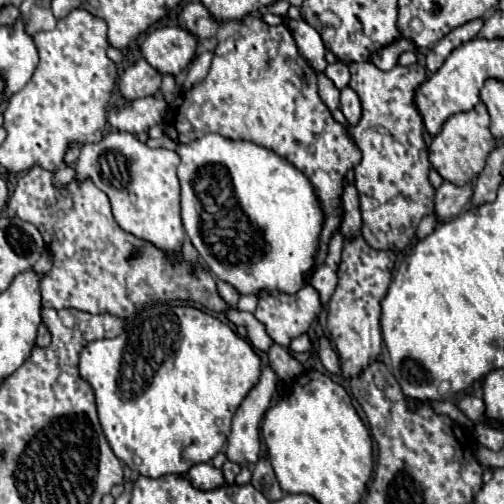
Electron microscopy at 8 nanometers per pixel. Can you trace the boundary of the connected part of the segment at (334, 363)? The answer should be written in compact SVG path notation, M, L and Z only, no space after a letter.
M320 338L320 348L318 348L318 354L320 354L320 360L324 364L324 368L330 372L330 374L340 374L340 360L338 360L338 354L328 346L330 342L326 338Z

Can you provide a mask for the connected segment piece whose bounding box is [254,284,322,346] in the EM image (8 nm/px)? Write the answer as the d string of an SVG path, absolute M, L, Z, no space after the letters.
M308 284L304 290L288 296L262 296L254 316L266 326L272 340L280 346L288 346L294 338L308 332L312 320L320 314L320 298Z

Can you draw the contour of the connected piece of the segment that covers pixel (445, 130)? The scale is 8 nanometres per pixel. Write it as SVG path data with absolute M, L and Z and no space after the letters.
M480 102L474 110L458 112L444 122L442 130L432 138L430 162L444 180L456 186L466 186L476 174L484 170L486 156L490 154L492 148L494 138L490 134L490 116L486 112L486 106Z

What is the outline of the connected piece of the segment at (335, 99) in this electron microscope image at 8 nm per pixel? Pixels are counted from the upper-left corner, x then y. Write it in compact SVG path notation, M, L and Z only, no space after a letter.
M318 74L318 92L320 92L320 98L322 102L330 108L330 110L336 110L340 106L340 90L334 86L334 82L326 76L326 74Z

